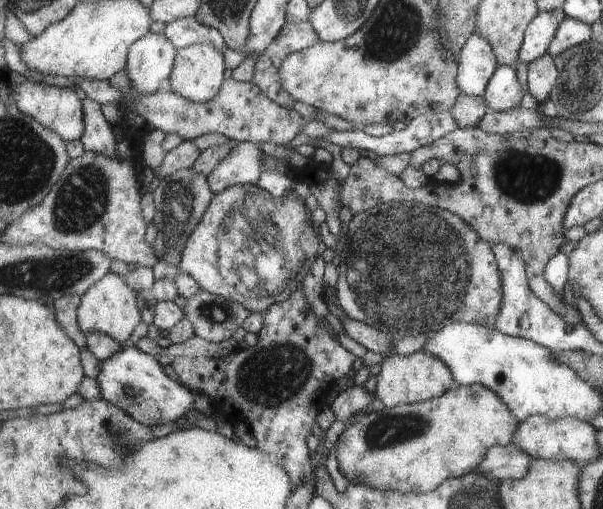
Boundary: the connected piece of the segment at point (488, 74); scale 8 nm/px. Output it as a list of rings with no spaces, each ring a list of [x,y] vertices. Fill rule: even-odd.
[[[474,32],[460,55],[456,78],[460,93],[471,97],[484,96],[498,66],[489,40]]]

